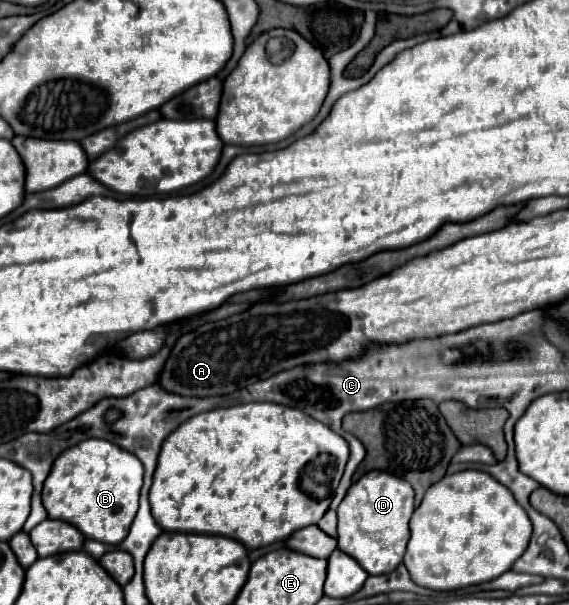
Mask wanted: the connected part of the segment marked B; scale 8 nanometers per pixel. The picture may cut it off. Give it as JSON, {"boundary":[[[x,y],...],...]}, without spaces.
{"boundary":[[[86,439],[54,461],[50,477],[44,481],[42,503],[50,519],[70,521],[88,539],[118,545],[126,539],[136,517],[142,475],[144,467],[130,451],[106,439]]]}

